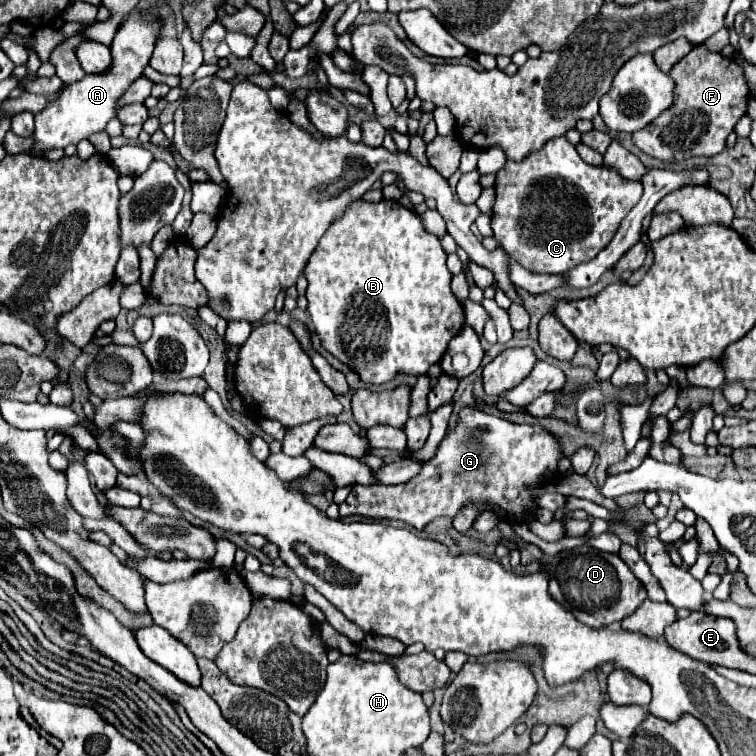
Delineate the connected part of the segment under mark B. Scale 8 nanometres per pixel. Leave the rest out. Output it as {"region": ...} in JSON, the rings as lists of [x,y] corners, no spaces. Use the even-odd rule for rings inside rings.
{"region":[[[356,197],[354,201],[350,201],[346,205],[346,209],[342,211],[342,215],[336,217],[330,223],[328,231],[318,241],[312,257],[308,259],[304,275],[306,275],[306,281],[308,281],[308,289],[306,289],[308,313],[310,313],[310,319],[314,323],[316,333],[318,333],[318,337],[322,341],[322,347],[326,351],[330,351],[334,357],[338,357],[342,363],[352,367],[356,373],[360,373],[362,381],[366,381],[366,383],[376,383],[376,385],[388,383],[396,373],[412,373],[412,375],[426,373],[432,363],[442,359],[442,355],[444,355],[444,351],[448,347],[448,341],[460,331],[460,327],[464,327],[464,307],[462,307],[462,303],[456,301],[456,297],[450,291],[452,275],[450,275],[450,271],[446,267],[446,253],[444,253],[444,249],[440,245],[440,239],[424,229],[422,221],[420,221],[420,217],[416,213],[404,209],[396,201],[382,199],[382,201],[374,203],[374,201],[366,201],[364,197]]]}

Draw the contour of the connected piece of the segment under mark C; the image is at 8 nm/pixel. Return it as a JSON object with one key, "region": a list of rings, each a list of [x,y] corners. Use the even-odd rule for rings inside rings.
{"region":[[[554,137],[538,151],[530,151],[522,161],[508,161],[496,173],[496,203],[492,209],[492,231],[504,251],[532,273],[564,273],[594,259],[616,233],[628,211],[640,201],[642,183],[624,179],[616,169],[594,167],[580,159],[566,137]]]}

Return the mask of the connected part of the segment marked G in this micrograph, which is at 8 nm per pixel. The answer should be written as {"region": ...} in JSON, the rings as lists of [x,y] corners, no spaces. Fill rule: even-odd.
{"region":[[[462,407],[458,413],[456,427],[442,439],[436,455],[430,461],[422,463],[422,469],[416,477],[400,485],[354,485],[348,499],[340,505],[340,517],[362,515],[374,519],[398,519],[422,531],[428,523],[432,523],[438,517],[454,519],[466,503],[472,503],[476,505],[478,511],[494,511],[494,507],[498,507],[504,511],[504,521],[516,525],[536,515],[536,511],[540,509],[538,507],[540,489],[546,487],[548,483],[562,479],[558,471],[560,459],[566,459],[566,455],[560,439],[554,433],[538,425],[510,423],[478,407]]]}

